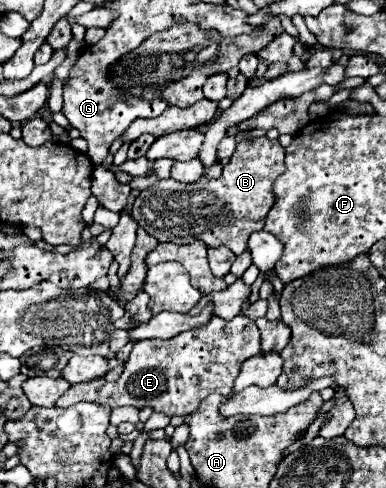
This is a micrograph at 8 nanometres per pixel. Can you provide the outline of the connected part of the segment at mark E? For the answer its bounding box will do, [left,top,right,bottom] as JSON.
[56,314,260,418]

